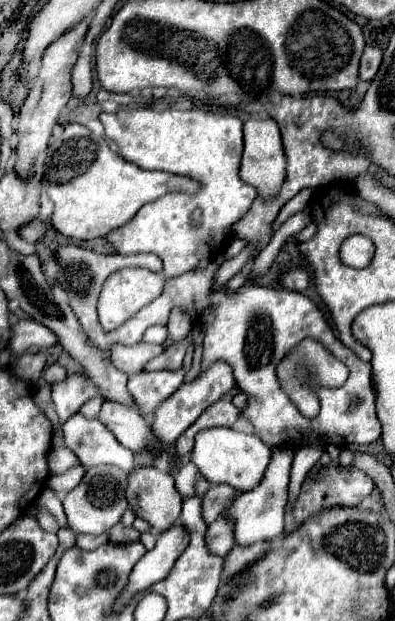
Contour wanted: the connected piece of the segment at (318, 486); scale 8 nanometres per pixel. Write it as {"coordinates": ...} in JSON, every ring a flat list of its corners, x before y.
{"coordinates":[[324,467,322,469,322,479,320,481,304,481,302,483,302,491,294,503,294,521,296,527,300,527,306,519,310,519,312,515,318,515,320,511,332,509,332,507,358,507,374,489,374,483,370,477,366,477,362,471,354,469,354,467]]}

